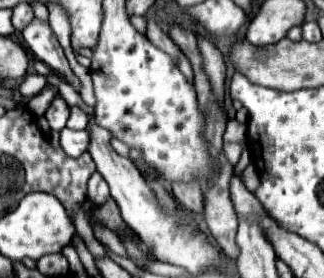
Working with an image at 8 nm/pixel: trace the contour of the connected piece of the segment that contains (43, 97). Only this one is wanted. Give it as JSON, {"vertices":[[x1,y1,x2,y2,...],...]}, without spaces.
{"vertices":[[45,87,41,93,37,93,35,97,31,97,27,101,27,109,33,111,37,117,41,117,47,111,47,105,53,101,53,95,55,95,55,91,49,89,49,87]]}

